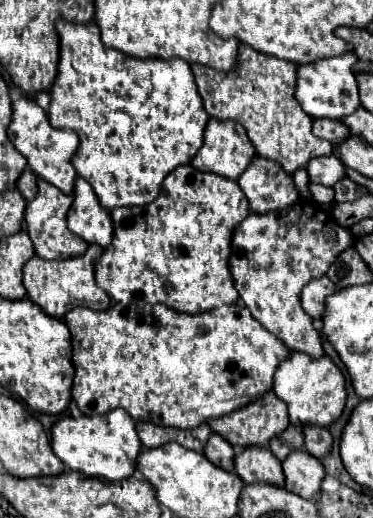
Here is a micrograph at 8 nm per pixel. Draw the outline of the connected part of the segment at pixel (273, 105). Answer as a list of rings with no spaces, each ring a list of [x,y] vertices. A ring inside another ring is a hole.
[[[241,43],[237,67],[233,71],[223,73],[205,65],[191,65],[191,71],[203,99],[203,109],[209,113],[209,117],[233,119],[241,123],[257,155],[279,161],[285,173],[293,175],[293,171],[305,167],[311,157],[333,153],[333,145],[329,141],[311,133],[313,119],[309,119],[293,97],[297,75],[295,63],[257,53],[255,49],[249,49],[249,45]]]

